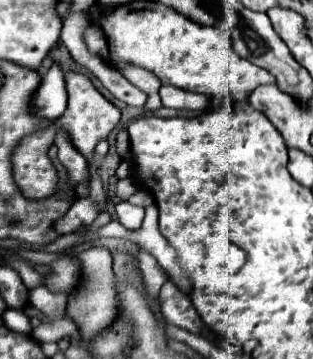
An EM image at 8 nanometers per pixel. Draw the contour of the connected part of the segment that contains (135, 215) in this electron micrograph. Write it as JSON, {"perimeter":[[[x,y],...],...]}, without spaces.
{"perimeter":[[[118,201],[116,203],[116,215],[118,215],[118,221],[122,225],[142,225],[144,207],[132,205],[128,201]]]}

